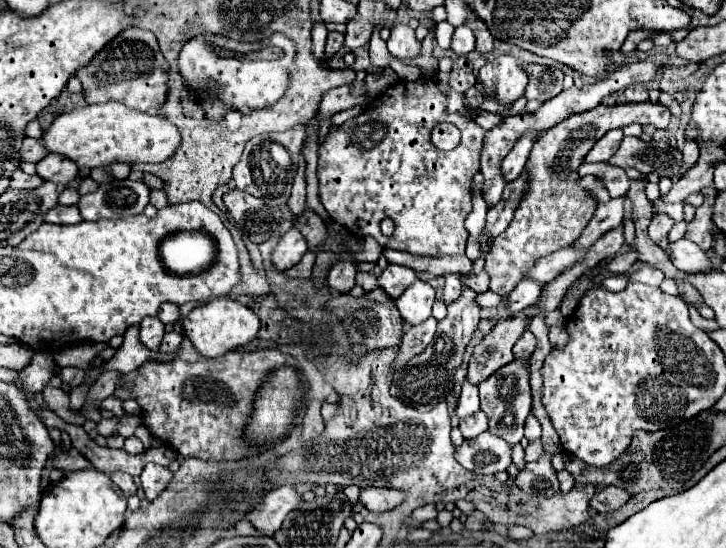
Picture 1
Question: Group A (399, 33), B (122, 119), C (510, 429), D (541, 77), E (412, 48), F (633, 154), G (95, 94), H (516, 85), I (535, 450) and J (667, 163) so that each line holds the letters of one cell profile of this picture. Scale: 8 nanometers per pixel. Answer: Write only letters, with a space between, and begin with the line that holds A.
A E
B
C
D
F J
G
H
I

